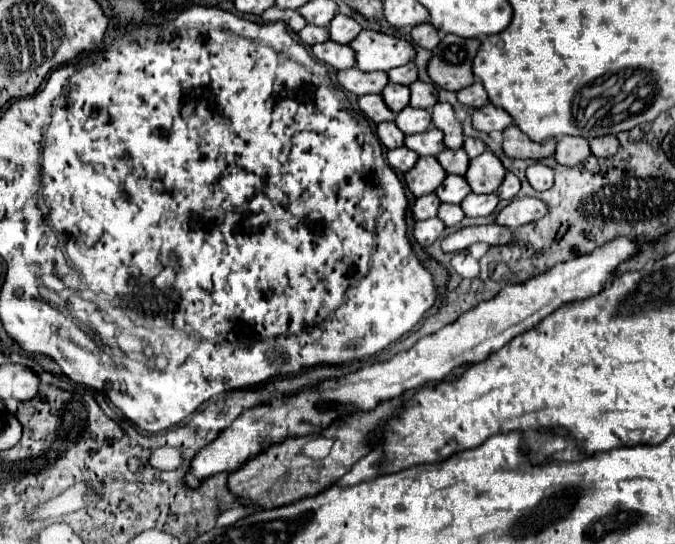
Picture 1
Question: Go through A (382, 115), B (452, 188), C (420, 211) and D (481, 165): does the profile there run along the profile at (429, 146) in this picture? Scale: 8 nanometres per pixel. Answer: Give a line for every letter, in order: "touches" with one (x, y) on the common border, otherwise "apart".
A: apart
B: apart
C: apart
D: apart

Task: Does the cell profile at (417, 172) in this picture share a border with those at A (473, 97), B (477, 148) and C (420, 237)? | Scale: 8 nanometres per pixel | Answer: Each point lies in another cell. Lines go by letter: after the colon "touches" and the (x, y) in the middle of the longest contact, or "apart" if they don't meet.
A: apart
B: apart
C: apart

